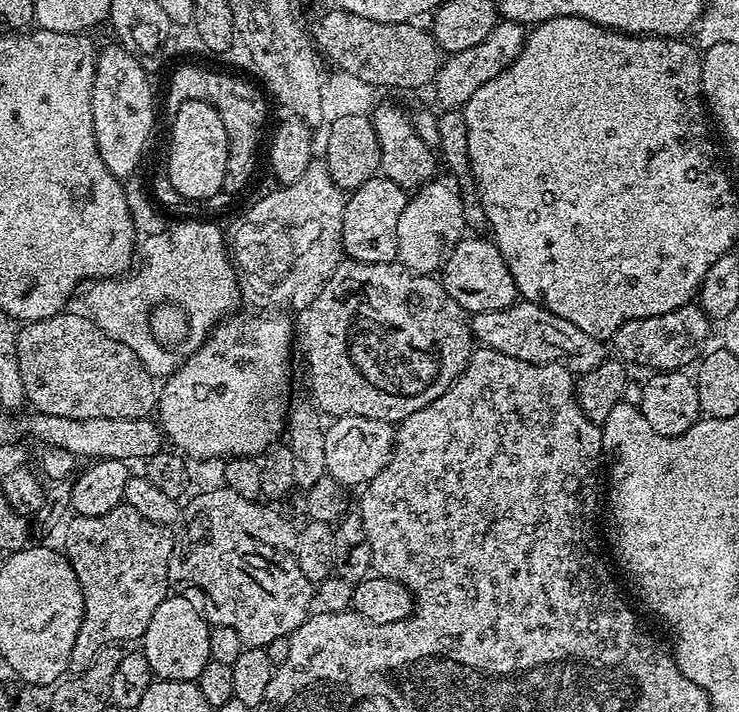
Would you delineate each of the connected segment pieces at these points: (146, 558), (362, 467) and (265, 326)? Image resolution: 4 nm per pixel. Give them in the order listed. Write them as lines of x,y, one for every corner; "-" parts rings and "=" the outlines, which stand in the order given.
126,503
110,510
110,514
73,515
68,520
62,551
78,578
78,586
82,586
84,599
82,626
78,626
78,638
74,638
74,650
70,650
69,673
75,674
86,670
86,666
94,662
98,650
102,650
109,642
139,641
143,637
146,626
150,626
154,610
158,610
158,606
162,606
162,602
170,595
168,559
172,553
173,539
173,533
165,525
149,522
142,518
142,514
138,514
138,510
134,510
=
361,415
335,417
330,423
324,431
327,475
334,477
347,488
358,488
372,481
392,457
395,448
393,423
388,420
363,418
=
268,310
265,311
263,314
256,314
260,316
236,316
237,314
232,314
227,317
223,322
216,325
215,328
212,329
212,333
208,335
205,340
204,344
200,347
200,349
195,352
192,356
189,356
187,360
184,361
184,365
181,366
177,372
173,372
171,376
167,377
163,381
162,387
159,389
158,392
158,423
160,425
160,431
164,433
167,443
171,445
175,451
183,454
185,457
191,458
193,461
196,460
212,460
215,456
220,456
219,458
231,458
233,456
251,456
253,458
259,457
261,454
268,452
270,448
273,447
281,439
282,433
285,431
286,428
286,421
289,414
290,409
290,401
288,402
288,395
292,392
292,376
288,373
288,359
292,356
292,330
294,334
294,324
287,320
285,313
280,310

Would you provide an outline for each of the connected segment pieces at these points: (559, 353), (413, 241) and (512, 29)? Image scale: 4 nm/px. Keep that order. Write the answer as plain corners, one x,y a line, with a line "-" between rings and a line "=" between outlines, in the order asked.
517,302
506,310
474,312
470,323
472,339
477,345
498,350
498,354
510,354
510,358
518,358
522,362
561,364
573,374
579,374
594,370
594,366
606,358
603,339
586,334
586,330
578,330
574,322
566,322
566,318
558,318
558,314
550,314
550,310
537,304
=
439,180
431,181
417,189
410,197
406,209
398,220
399,263
415,272
433,273
443,263
445,252
452,248
465,233
464,204
459,193
451,186
=
501,19
490,30
490,34
478,46
470,46
470,50
453,52
441,63
440,69
436,71
434,89
436,96
440,99
440,108
444,110
463,109
464,103
473,96
478,89
486,86
490,78
498,78
502,70
506,70
516,61
518,54
524,45
526,35
525,25
513,20

